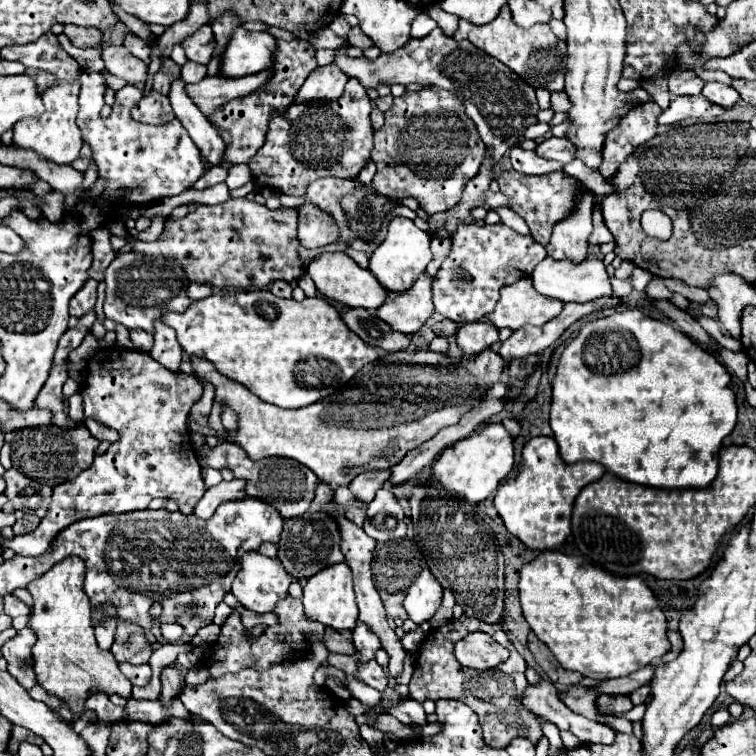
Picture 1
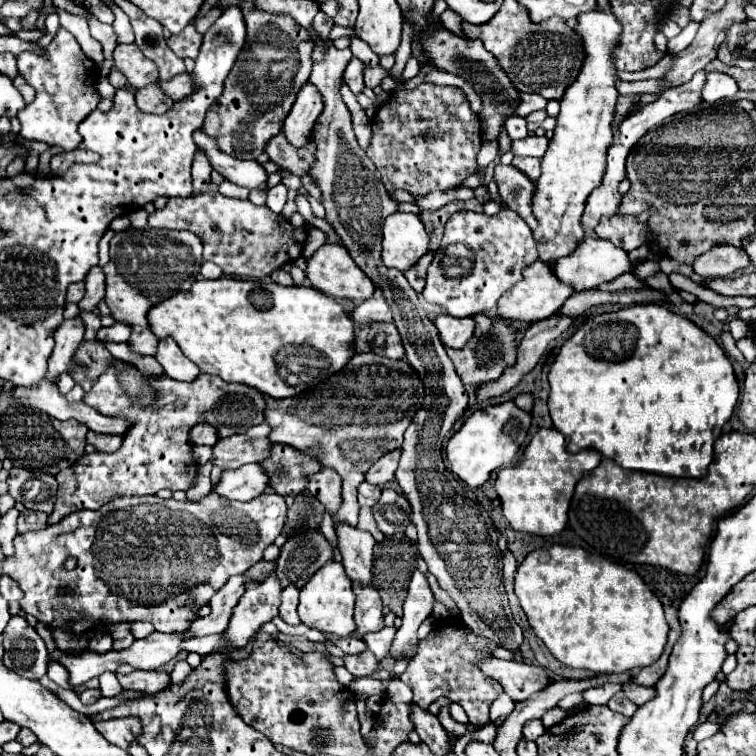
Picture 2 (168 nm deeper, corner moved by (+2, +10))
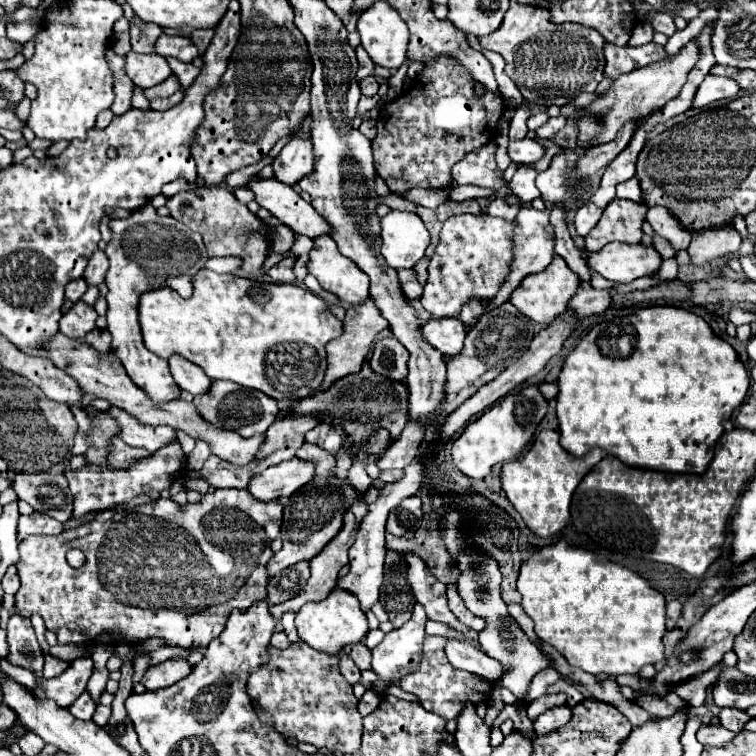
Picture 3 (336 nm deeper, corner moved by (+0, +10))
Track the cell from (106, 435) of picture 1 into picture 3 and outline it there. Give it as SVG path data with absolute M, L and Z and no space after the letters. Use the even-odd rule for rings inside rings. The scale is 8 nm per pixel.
M115 441L111 445L111 453L109 453L109 463L115 469L125 469L127 465L131 465L131 461L139 461L139 457L151 457L151 453L147 453L145 449L137 449L137 447L129 447L127 443Z

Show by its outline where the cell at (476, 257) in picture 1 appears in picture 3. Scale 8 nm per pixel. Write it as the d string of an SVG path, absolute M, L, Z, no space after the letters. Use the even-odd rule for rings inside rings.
M455 215L445 221L439 245L429 261L429 279L421 297L431 317L457 317L469 299L477 297L487 303L497 293L509 273L513 229L515 223L491 215Z

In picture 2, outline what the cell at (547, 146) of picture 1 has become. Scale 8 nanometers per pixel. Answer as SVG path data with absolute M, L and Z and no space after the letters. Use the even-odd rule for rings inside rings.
M527 135L525 139L513 141L511 149L515 155L523 155L523 157L543 157L545 149L547 149L547 137L537 137L537 135Z

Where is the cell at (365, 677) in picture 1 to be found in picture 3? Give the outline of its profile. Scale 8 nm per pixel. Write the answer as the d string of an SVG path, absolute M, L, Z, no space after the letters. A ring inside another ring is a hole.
M339 655L339 671L341 671L341 675L345 677L345 681L347 681L349 685L359 683L361 671L355 667L355 663L351 661L351 657L347 657L347 655Z

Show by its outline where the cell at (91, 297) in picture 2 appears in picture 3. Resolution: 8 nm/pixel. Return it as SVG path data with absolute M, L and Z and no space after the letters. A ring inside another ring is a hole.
M97 249L97 251L91 255L91 261L89 261L87 269L85 269L85 281L87 281L89 285L99 285L99 283L103 283L107 269L109 269L107 255Z

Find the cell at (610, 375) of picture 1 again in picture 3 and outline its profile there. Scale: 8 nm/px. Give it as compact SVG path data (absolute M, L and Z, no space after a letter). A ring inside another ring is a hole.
M653 305L653 307L641 307L631 315L617 315L609 321L597 323L573 349L573 353L565 359L563 371L557 379L559 395L557 395L557 419L559 419L559 433L561 433L561 447L569 451L575 457L581 457L591 447L601 447L605 453L621 459L625 465L631 467L643 467L643 469L655 469L655 471L671 471L671 473L697 473L701 475L711 459L713 459L713 447L717 439L723 435L723 421L731 417L733 409L737 409L749 389L749 373L745 365L741 363L737 351L721 337L713 333L709 323L685 309L671 307L671 305Z

